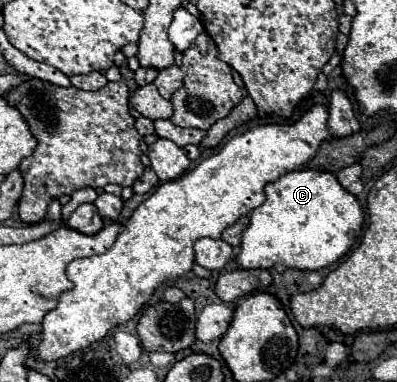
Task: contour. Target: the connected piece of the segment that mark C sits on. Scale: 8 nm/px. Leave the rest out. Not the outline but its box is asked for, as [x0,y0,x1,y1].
[236,169,364,271]

